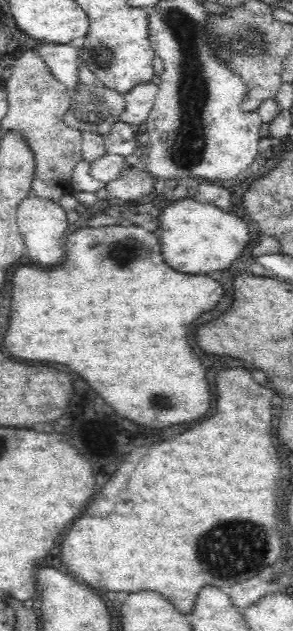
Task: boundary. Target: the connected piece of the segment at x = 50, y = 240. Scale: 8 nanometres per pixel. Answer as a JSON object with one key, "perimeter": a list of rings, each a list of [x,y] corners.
{"perimeter":[[[34,194],[26,197],[26,200],[21,202],[17,208],[18,228],[20,228],[22,240],[28,248],[28,256],[42,268],[60,262],[60,258],[62,258],[62,240],[66,239],[66,235],[71,231],[64,208],[57,201],[40,198]]]}

